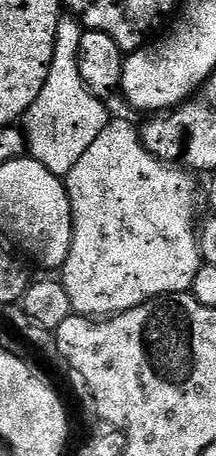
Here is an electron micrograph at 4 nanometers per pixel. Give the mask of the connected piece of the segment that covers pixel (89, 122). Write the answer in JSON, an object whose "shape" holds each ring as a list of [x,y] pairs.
{"shape":[[[61,18],[54,61],[50,63],[46,85],[42,85],[38,101],[30,105],[22,120],[27,154],[42,165],[46,165],[50,173],[61,177],[66,177],[70,169],[78,165],[86,149],[90,149],[90,144],[98,138],[98,133],[106,129],[110,118],[109,104],[103,99],[94,97],[94,93],[86,89],[82,73],[78,69],[78,49],[84,33],[85,28],[75,18]]]}

